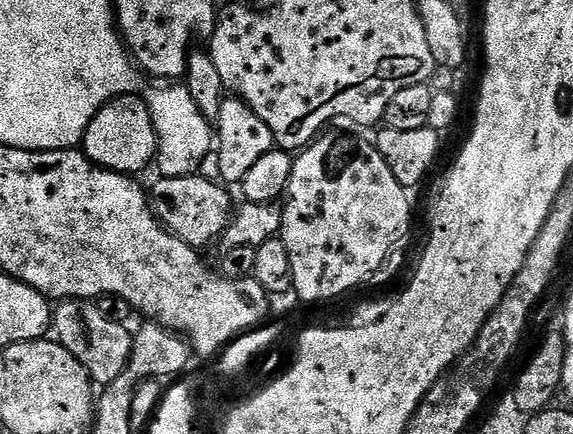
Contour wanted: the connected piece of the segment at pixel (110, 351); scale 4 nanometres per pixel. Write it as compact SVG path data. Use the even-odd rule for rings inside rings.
M63 299L53 309L53 337L87 369L92 382L106 387L125 371L131 358L132 330L109 319L91 299ZM100 381L100 382L99 382Z

